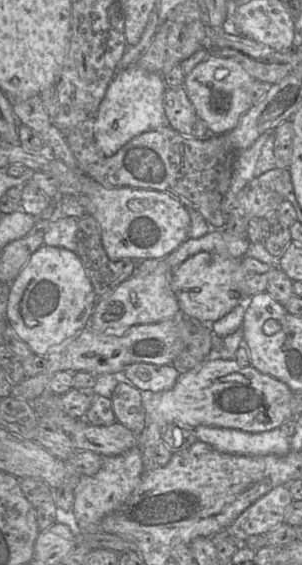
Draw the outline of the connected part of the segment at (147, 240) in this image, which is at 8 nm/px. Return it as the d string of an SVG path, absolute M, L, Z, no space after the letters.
M53 123L40 137L44 147L50 148L56 158L64 161L79 176L83 194L88 198L88 215L94 217L100 225L102 245L110 260L162 259L189 238L189 212L178 198L153 189L106 188L80 170L66 135Z

